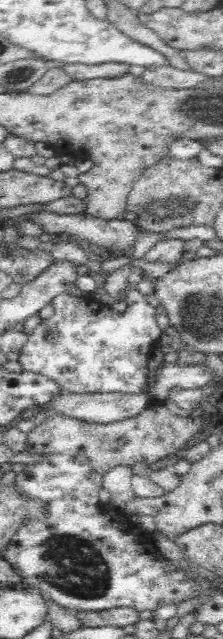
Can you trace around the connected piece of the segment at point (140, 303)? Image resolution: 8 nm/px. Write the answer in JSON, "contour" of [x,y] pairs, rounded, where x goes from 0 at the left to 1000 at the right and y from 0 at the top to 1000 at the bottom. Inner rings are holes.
{"contour":[[[605,446],[565,448],[592,459],[561,466],[570,484],[525,490],[493,479],[408,476],[381,471],[381,463],[341,465],[305,457],[260,460],[229,469],[242,491],[184,501],[161,513],[121,524],[121,532],[90,548],[81,565],[108,581],[215,587],[251,593],[300,615],[327,617],[641,617],[659,604],[659,562],[682,557],[695,538],[713,535],[726,521],[695,501],[695,480],[668,477],[650,462],[596,455]],[[206,518],[242,523],[238,535],[206,535]]]}

